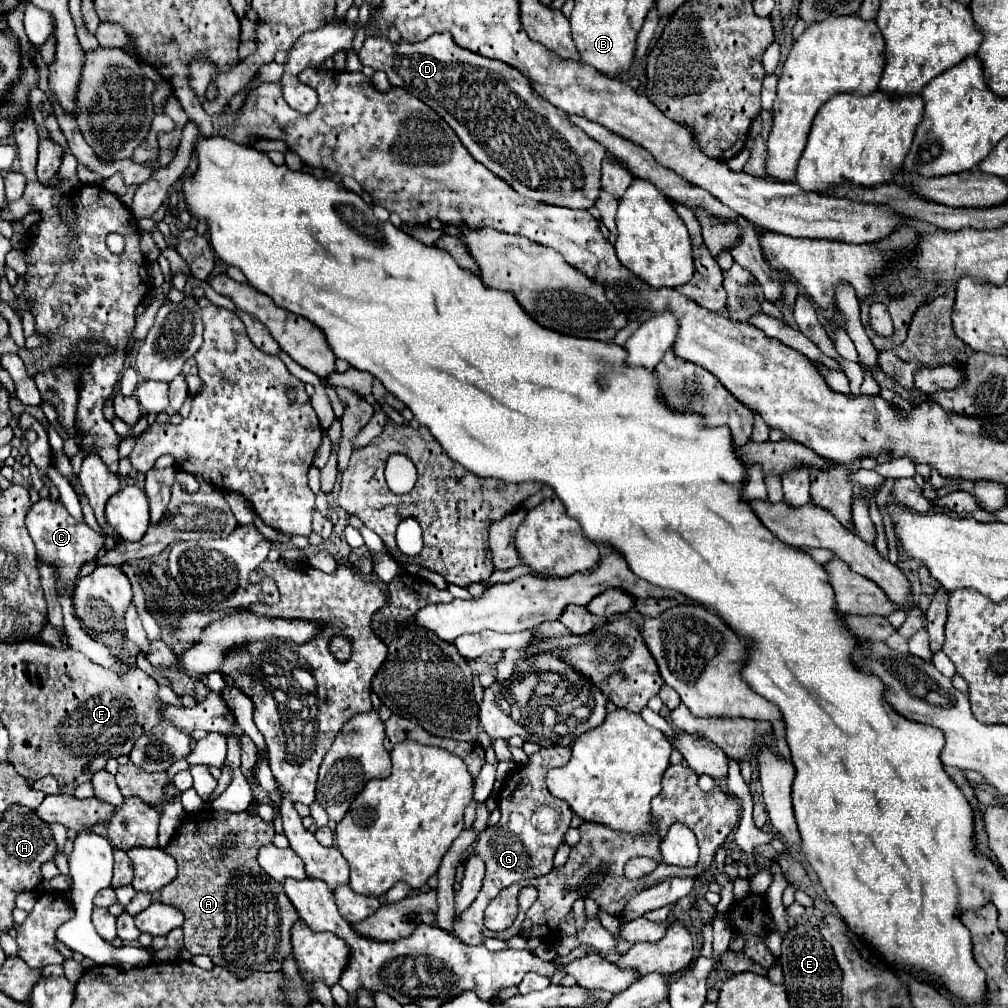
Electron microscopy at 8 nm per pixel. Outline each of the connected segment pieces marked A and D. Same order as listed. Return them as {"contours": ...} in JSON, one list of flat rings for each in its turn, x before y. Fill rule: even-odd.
{"contours":[[[204,808,194,814,186,814,182,818,182,824,176,828,170,844,166,850,176,858,178,862,178,876,160,890,160,902,168,906,176,906,178,910,184,912,184,940,186,940,186,950,190,954,206,954,212,958,214,964,238,974,238,976,248,976,252,972,272,972,280,970,284,958,290,956,292,944,290,944,290,930,294,922,298,920,296,908,284,894,284,888,260,868,256,862,256,854,262,846,270,844,274,836,274,826,266,824,258,816,250,816,248,812,216,812,210,808],[226,834,238,834,238,844,230,850,226,858,218,862,216,849,220,849,220,844]],[[448,32,432,34,418,44,392,44,386,36,368,36,358,58,364,66,384,70,392,86,404,88,438,112,458,134,470,156,508,182,520,196,568,208,592,208,600,196,600,164,606,158,606,148,588,138,580,128,572,126,566,112,536,94,528,78,516,68,456,46]]]}

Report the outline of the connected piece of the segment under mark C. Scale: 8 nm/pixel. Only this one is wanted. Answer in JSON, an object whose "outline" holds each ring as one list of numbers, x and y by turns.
{"outline":[[40,498,38,502,32,502,32,510,28,510,28,518,26,518,26,528,30,532,30,538,36,544,38,558,58,568,58,584,56,584,58,590,70,584,80,572,82,564,94,560,98,556,98,550,104,544,102,534,94,532,90,526,82,522,76,522,62,506,62,502,52,502,50,498]]}

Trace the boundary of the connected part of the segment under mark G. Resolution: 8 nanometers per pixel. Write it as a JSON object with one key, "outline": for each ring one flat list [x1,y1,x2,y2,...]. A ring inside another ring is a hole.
{"outline":[[552,746,552,748,540,748,536,754,530,756,530,762,526,766,518,766,506,780,504,780,504,788,500,792,500,812,502,818,498,824,488,826,486,830,482,830,478,834,478,840,472,848,472,854,480,856,486,864,486,876,482,882,482,890,478,894,478,898,472,902,472,906,468,910,464,910,460,916,454,918,454,934,466,942,466,944,482,944,482,940,486,937,494,937,501,940,507,940,519,934,522,922,525,918,526,910,532,906,532,902,536,900,536,890,534,888,522,888,520,896,518,896,518,916,514,920,512,926,502,932,489,931,484,922,482,922,482,912,486,908,486,904,498,896,500,890,508,888,510,884,522,880,522,878,536,878,536,876,544,876,552,870,552,860,554,854,558,850,558,846,564,842,564,834,570,828,570,820,572,820,572,810,566,802,558,800,556,796,550,794,548,786,546,786,546,774,552,768,564,766,570,760,570,748,568,746],[536,810,556,810,558,822,556,828,552,832,542,832,536,826]]}

